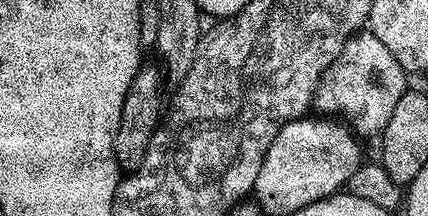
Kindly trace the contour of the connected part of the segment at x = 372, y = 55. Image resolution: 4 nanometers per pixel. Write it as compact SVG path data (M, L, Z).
M361 31L345 43L338 59L334 59L331 67L320 77L314 105L324 115L344 113L343 120L357 134L380 135L390 121L398 99L409 92L408 81L409 74L404 72L404 68L390 55L390 51L386 51L379 39L371 31Z

